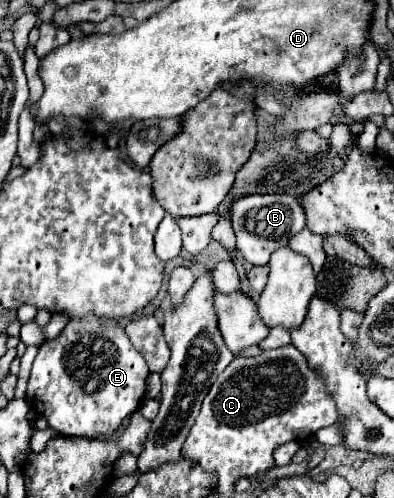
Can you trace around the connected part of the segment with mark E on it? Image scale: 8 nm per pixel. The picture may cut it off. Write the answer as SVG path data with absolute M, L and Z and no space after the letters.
M88 314L86 318L70 320L58 338L46 340L40 346L32 364L26 402L38 416L44 416L48 420L50 428L62 436L108 438L120 428L122 420L140 406L148 372L150 370L146 366L146 360L132 348L124 328L118 322Z

